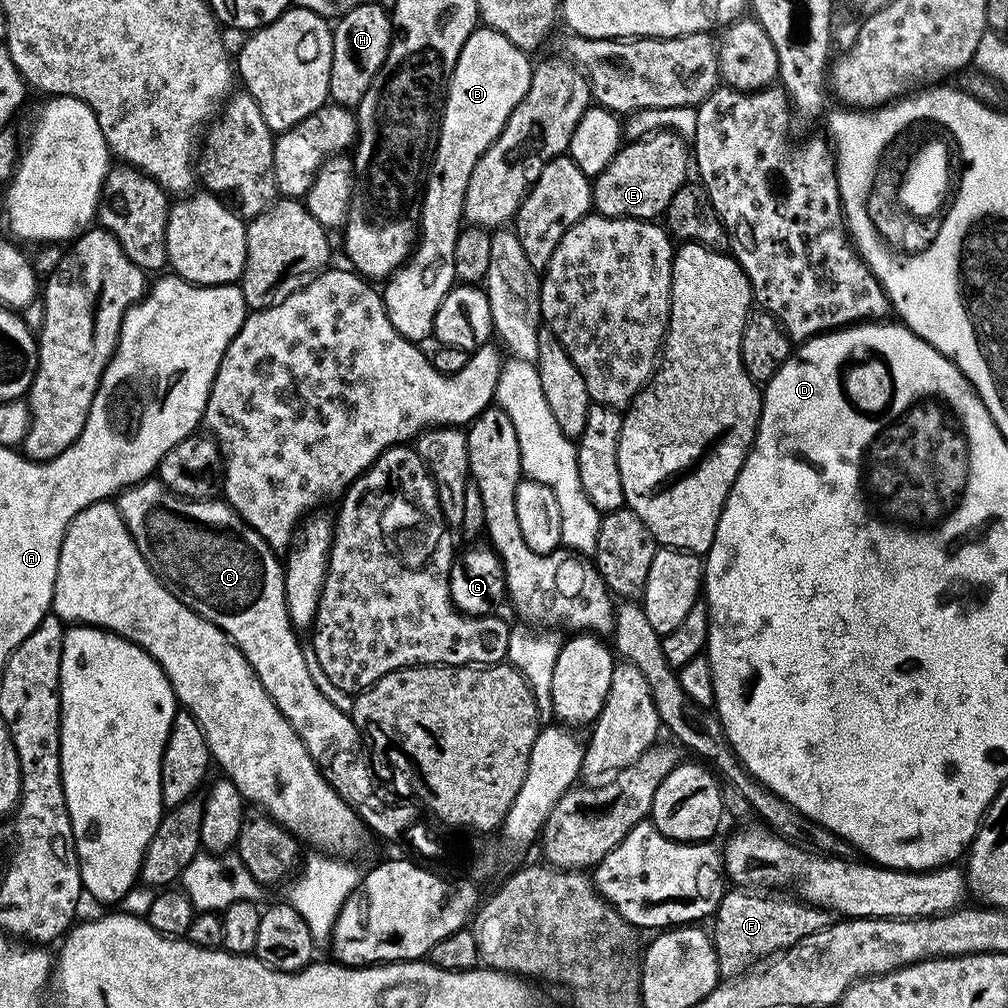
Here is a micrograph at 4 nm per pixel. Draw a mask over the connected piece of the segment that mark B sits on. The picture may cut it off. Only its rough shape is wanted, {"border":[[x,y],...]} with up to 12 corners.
{"border":[[466,38],[438,116],[418,239],[382,288],[398,334],[433,335],[457,283],[467,183],[530,90],[529,53]]}

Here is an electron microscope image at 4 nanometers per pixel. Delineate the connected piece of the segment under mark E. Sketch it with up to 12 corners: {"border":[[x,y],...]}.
{"border":[[668,130],[625,143],[591,181],[601,216],[655,221],[689,179]]}

